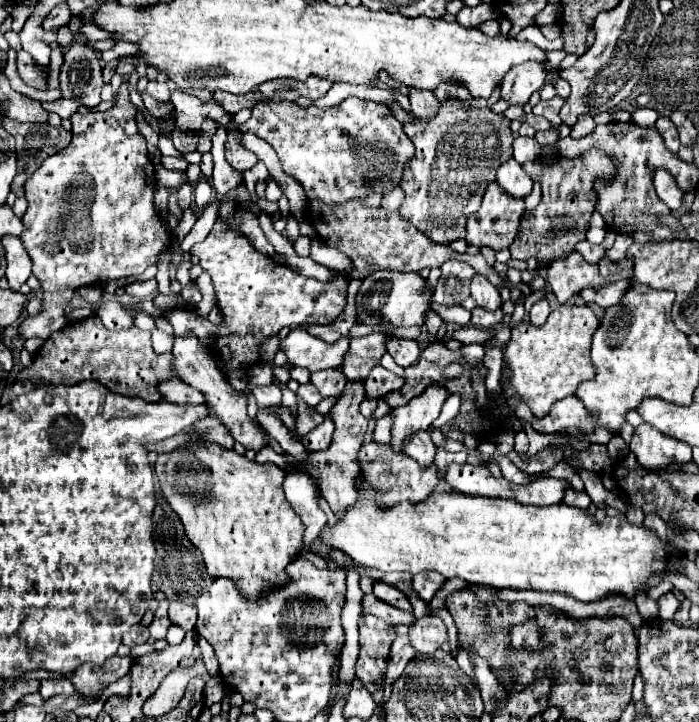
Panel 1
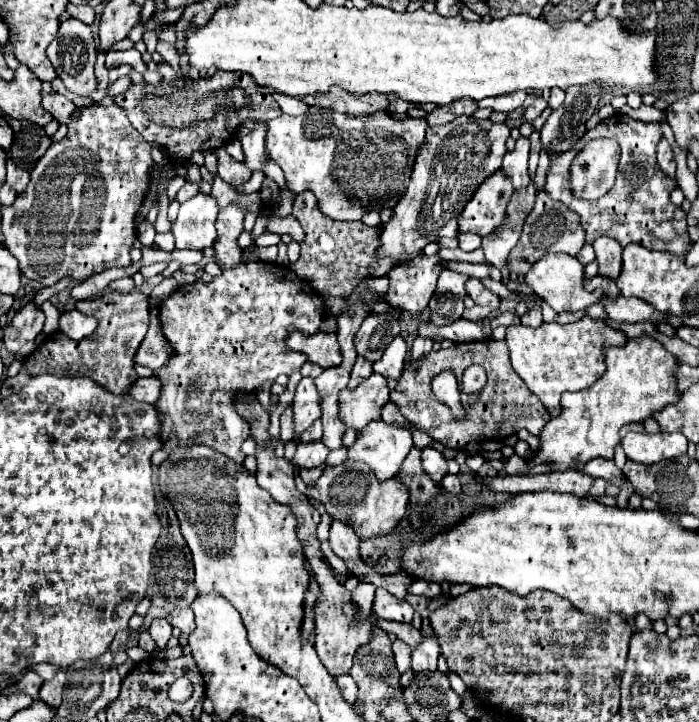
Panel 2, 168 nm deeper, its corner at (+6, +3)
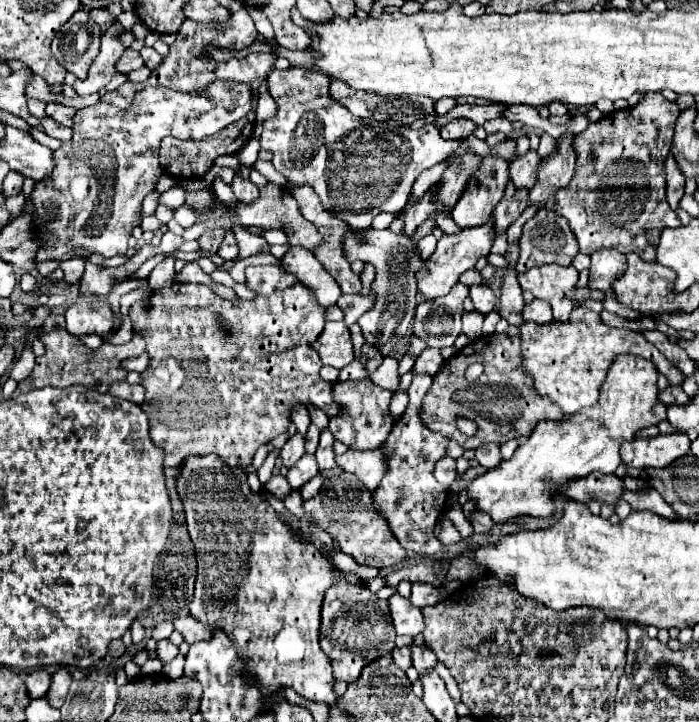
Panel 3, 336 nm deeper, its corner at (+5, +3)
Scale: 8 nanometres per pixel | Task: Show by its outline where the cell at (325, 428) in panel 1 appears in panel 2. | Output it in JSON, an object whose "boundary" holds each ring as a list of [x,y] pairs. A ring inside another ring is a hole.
{"boundary":[[[322,440],[306,442],[306,444],[300,442],[300,444],[298,444],[298,450],[296,450],[294,458],[292,458],[292,462],[294,462],[296,466],[300,466],[300,468],[306,468],[306,470],[318,468],[318,466],[324,464],[328,452],[330,452],[330,450],[324,448],[324,442],[322,442]]]}

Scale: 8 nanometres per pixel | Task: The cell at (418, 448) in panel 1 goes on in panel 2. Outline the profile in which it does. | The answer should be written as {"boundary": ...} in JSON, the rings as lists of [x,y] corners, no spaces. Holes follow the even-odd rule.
{"boundary":[[[424,446],[422,448],[420,460],[422,460],[422,468],[426,468],[426,472],[430,474],[430,478],[434,482],[440,482],[444,478],[444,474],[448,472],[444,456],[436,448],[432,448],[432,446]]]}

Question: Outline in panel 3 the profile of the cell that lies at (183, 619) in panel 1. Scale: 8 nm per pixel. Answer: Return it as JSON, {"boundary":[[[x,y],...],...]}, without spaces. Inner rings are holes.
{"boundary":[[[179,616],[175,618],[175,630],[181,632],[181,636],[185,638],[185,642],[193,644],[197,640],[209,640],[209,630],[205,624],[201,624],[199,620],[195,620],[193,616]]]}

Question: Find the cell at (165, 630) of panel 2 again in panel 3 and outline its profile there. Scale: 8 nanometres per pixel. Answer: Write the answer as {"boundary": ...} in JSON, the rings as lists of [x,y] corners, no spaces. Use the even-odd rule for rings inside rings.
{"boundary":[[[159,640],[157,642],[157,658],[163,664],[169,664],[179,654],[179,648],[171,640]]]}

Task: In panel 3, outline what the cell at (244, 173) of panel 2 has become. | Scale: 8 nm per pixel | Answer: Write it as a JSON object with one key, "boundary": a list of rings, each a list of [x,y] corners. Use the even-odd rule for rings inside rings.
{"boundary":[[[235,176],[235,178],[233,178],[231,190],[233,190],[233,194],[237,196],[237,200],[243,202],[243,204],[251,204],[251,202],[257,200],[257,196],[259,196],[259,188],[257,188],[251,180],[241,178],[241,176]]]}

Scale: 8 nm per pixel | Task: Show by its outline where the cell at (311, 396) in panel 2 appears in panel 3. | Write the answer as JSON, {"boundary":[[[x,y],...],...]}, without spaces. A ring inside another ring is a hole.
{"boundary":[[[295,434],[295,436],[291,436],[291,438],[287,440],[287,444],[281,448],[279,458],[281,458],[281,462],[283,462],[285,468],[293,468],[293,464],[295,464],[303,454],[305,454],[305,438],[299,436],[299,434]]]}

